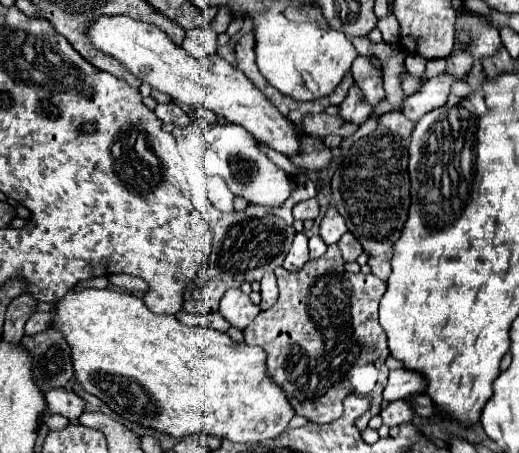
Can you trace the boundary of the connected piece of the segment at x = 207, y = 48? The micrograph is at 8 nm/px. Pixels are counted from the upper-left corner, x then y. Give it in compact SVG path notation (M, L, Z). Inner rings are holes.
M204 26L204 28L194 28L194 30L188 30L186 36L184 36L184 42L182 42L182 48L192 54L194 58L208 58L208 56L214 56L216 54L216 34Z

